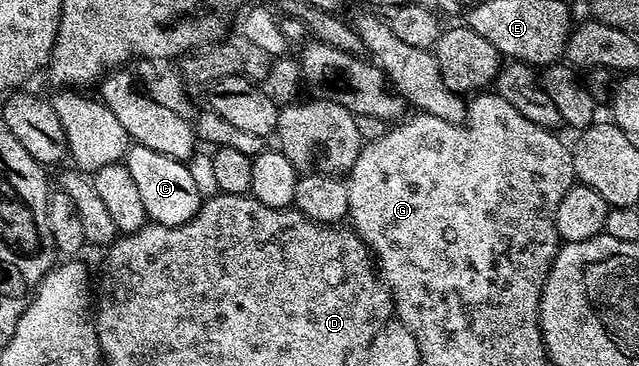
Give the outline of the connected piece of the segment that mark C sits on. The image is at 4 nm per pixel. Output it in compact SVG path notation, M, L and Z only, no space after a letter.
M132 144L128 148L125 164L129 175L137 182L141 199L145 202L148 218L157 225L184 225L193 215L197 215L201 204L199 185L191 174L191 165L169 159L161 151L149 151L149 147Z

